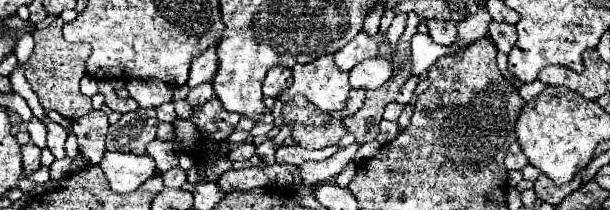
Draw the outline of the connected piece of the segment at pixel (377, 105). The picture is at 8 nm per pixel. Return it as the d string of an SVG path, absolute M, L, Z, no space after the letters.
M405 61L399 65L395 75L385 85L381 85L375 91L367 91L367 99L365 99L363 107L353 117L343 119L343 125L347 125L349 133L355 135L357 143L369 143L379 135L379 123L381 123L385 105L397 97L399 89L410 76L411 62Z

